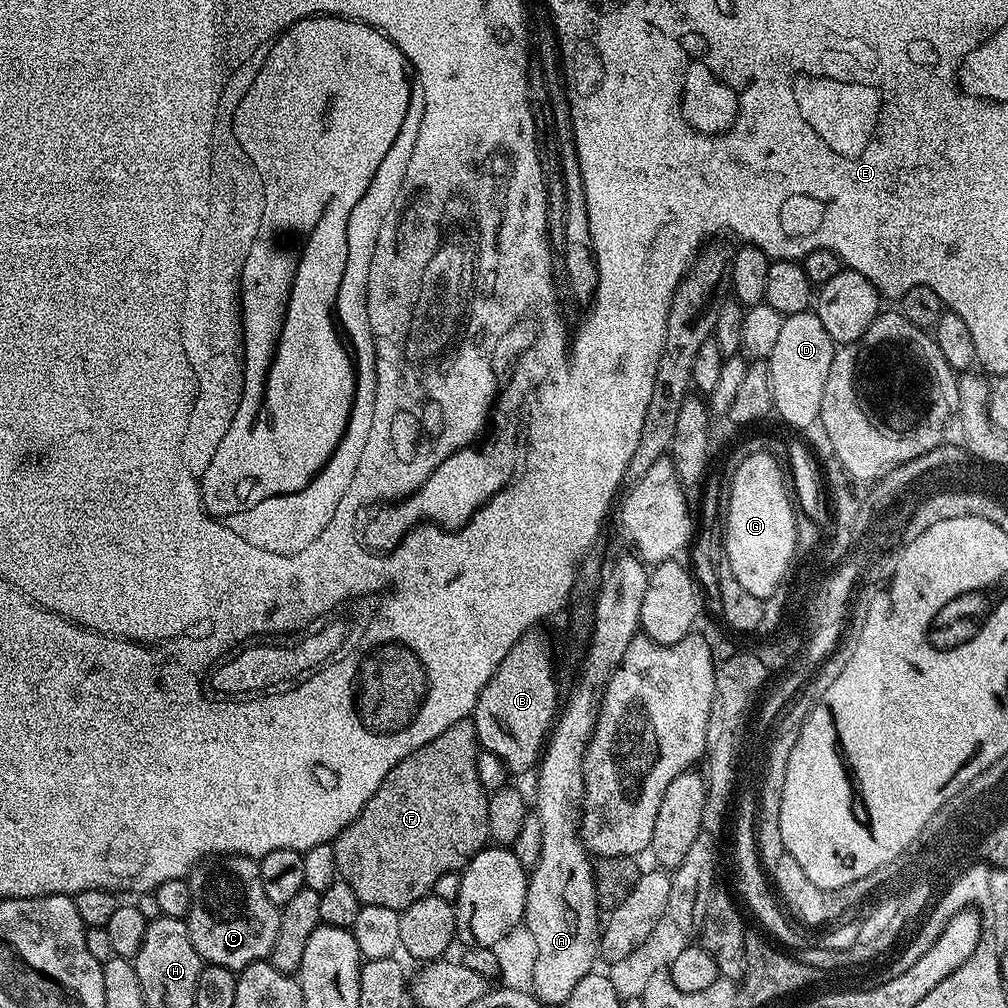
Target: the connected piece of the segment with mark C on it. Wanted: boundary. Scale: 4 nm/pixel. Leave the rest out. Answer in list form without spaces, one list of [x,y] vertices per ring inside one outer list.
[[[216,854],[201,860],[188,873],[186,879],[190,886],[190,910],[186,923],[190,942],[200,955],[201,961],[239,970],[247,964],[255,964],[258,960],[268,960],[271,957],[274,938],[278,938],[280,908],[270,902],[270,898],[266,898],[266,890],[262,887],[260,877],[260,865],[253,857]]]

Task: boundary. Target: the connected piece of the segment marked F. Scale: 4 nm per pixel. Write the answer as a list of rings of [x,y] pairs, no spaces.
[[[469,718],[454,722],[454,726],[450,726],[450,730],[442,730],[442,734],[438,734],[438,738],[426,742],[426,746],[422,746],[418,750],[411,752],[406,758],[402,758],[402,762],[398,762],[398,766],[394,766],[390,770],[390,774],[386,774],[386,778],[382,778],[382,786],[378,786],[378,790],[374,790],[374,794],[366,802],[366,806],[362,806],[362,810],[358,815],[336,835],[335,840],[331,841],[339,879],[347,882],[350,890],[354,890],[354,894],[358,894],[361,905],[384,906],[401,913],[406,906],[410,906],[410,902],[429,895],[434,882],[438,882],[438,878],[442,878],[442,874],[460,872],[486,847],[490,840],[487,830],[489,793],[479,784],[478,772],[475,770],[477,753],[478,741],[475,719]]]

